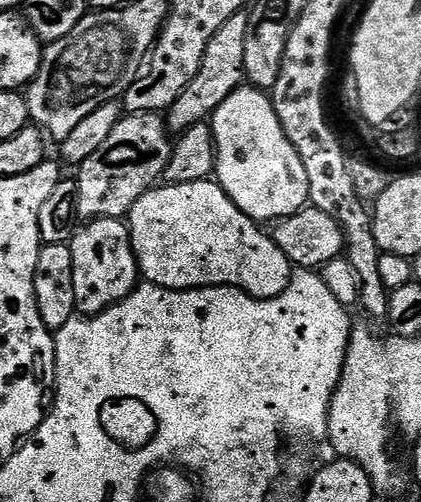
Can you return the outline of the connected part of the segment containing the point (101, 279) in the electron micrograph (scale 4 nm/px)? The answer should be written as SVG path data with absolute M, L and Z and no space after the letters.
M91 219L77 229L70 245L74 256L74 296L81 315L101 314L106 308L118 305L136 289L140 265L132 247L132 232L121 219Z

